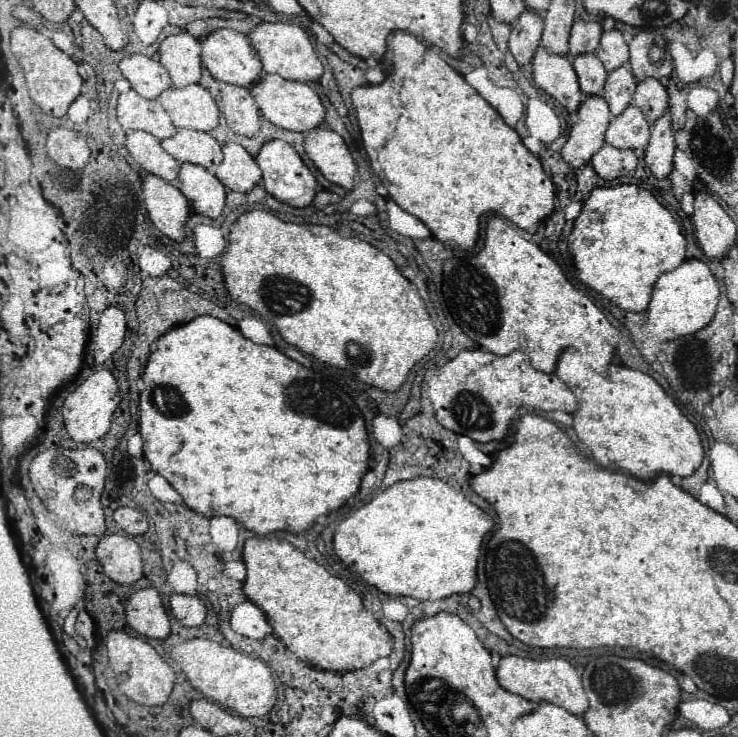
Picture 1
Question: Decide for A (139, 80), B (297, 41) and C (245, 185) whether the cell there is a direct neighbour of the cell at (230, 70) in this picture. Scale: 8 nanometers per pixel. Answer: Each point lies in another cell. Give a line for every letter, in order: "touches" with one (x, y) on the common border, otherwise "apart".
A: apart
B: touches (257, 53)
C: apart

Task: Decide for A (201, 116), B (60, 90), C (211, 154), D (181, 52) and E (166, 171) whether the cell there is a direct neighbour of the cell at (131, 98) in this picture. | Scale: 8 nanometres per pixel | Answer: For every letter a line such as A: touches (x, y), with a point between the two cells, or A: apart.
A: touches (167, 114)
B: apart
C: touches (170, 137)
D: apart
E: touches (146, 131)

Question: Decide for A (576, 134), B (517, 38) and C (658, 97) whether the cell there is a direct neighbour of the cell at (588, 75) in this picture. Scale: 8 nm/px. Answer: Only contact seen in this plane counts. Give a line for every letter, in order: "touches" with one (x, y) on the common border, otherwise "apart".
A: touches (591, 93)
B: apart
C: apart

